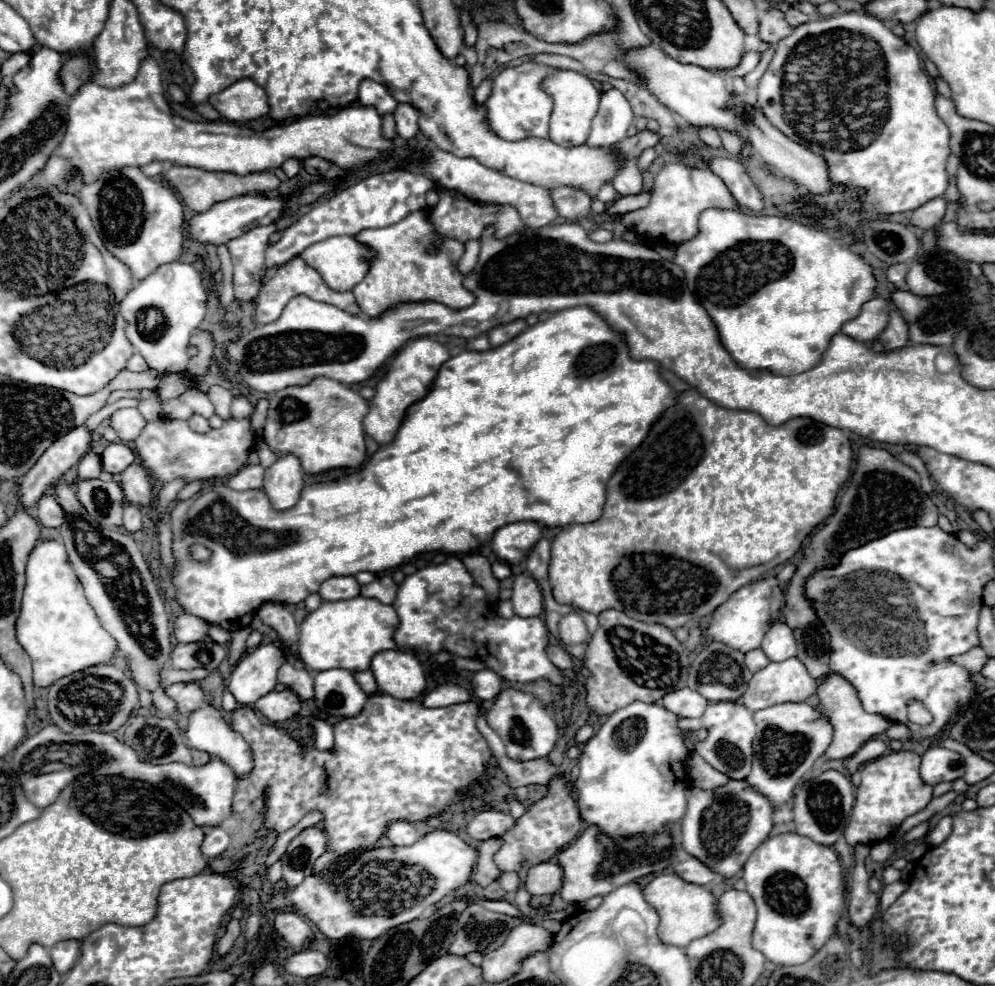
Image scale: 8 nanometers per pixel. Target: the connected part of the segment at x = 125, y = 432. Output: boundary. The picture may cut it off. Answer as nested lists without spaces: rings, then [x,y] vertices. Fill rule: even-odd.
[[[121,408],[111,416],[111,426],[115,428],[121,442],[131,444],[145,428],[147,420],[137,408]]]

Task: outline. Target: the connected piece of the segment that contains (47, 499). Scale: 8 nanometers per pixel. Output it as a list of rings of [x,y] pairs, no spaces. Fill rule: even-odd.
[[[43,496],[37,504],[37,518],[43,526],[61,528],[61,524],[65,522],[65,510],[53,496]]]

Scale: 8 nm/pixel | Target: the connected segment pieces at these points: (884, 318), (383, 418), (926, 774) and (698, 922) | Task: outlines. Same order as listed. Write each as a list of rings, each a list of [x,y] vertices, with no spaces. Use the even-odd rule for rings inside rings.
[[[873,298],[869,302],[865,302],[861,314],[855,320],[847,322],[841,328],[841,332],[859,342],[877,340],[879,334],[889,324],[889,306],[891,306],[891,302],[883,300],[883,298]]]
[[[423,336],[423,338],[415,338],[411,340],[405,348],[399,350],[399,354],[387,364],[387,372],[385,376],[379,380],[377,388],[375,388],[375,398],[369,402],[369,414],[363,420],[365,432],[379,442],[381,446],[391,444],[395,440],[395,434],[399,430],[399,426],[403,424],[407,410],[423,400],[429,390],[433,388],[433,380],[437,378],[437,372],[441,368],[441,364],[445,364],[445,360],[449,360],[449,352],[443,344],[439,344],[437,340]]]
[[[929,748],[921,760],[921,778],[925,784],[935,786],[939,782],[953,782],[963,778],[965,760],[947,748]]]
[[[659,874],[645,886],[645,898],[661,916],[661,942],[673,946],[689,946],[693,940],[707,936],[721,926],[721,916],[717,908],[717,896],[697,884],[685,882],[677,874]]]

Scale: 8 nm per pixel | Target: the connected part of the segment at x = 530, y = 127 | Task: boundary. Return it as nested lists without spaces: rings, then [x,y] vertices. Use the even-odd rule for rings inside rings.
[[[525,62],[517,68],[503,70],[493,80],[491,96],[487,98],[485,106],[485,120],[489,130],[503,140],[523,140],[523,138],[547,138],[549,132],[549,114],[551,114],[551,98],[539,88],[539,82],[553,72],[553,68]]]

